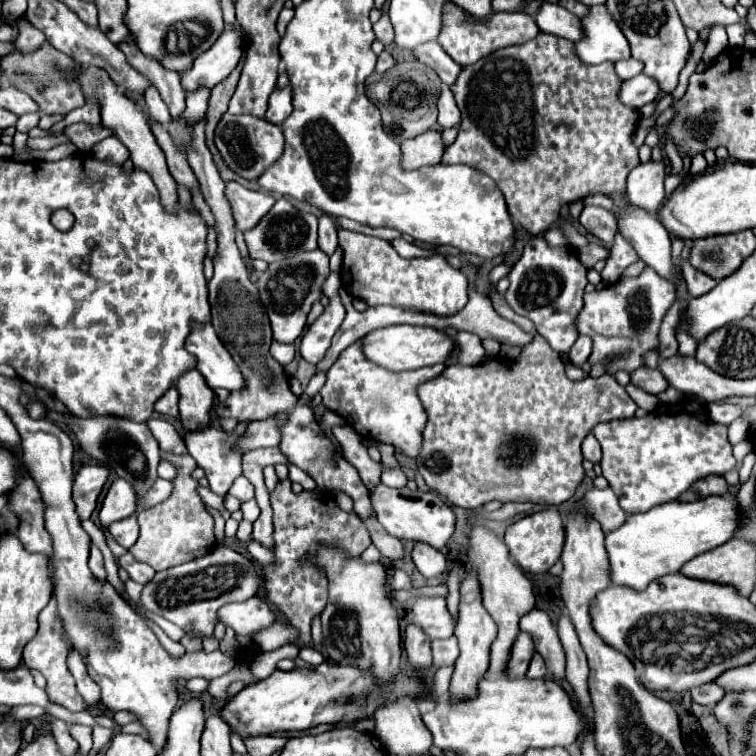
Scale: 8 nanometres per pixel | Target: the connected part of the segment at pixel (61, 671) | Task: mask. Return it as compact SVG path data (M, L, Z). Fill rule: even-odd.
M51 598L51 602L47 604L47 610L43 610L39 614L39 632L25 646L23 662L25 662L27 668L35 668L35 670L39 670L45 676L45 680L47 680L47 694L49 694L51 702L61 704L61 706L65 706L71 712L89 710L93 716L105 716L105 710L101 706L87 706L83 702L83 698L79 698L79 692L75 690L75 678L71 676L71 672L67 668L67 654L69 654L69 642L67 642L65 632L63 632L63 622L61 622L59 612L57 612L57 602L55 602L55 598Z

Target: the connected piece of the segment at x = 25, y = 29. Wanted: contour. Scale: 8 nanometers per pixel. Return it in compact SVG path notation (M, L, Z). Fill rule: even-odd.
M21 16L17 20L17 28L19 28L19 36L17 36L15 48L19 48L21 52L25 52L25 50L29 50L29 52L31 50L37 50L37 46L41 46L45 42L43 32L41 30L35 30L31 26L31 22L27 22L25 16Z

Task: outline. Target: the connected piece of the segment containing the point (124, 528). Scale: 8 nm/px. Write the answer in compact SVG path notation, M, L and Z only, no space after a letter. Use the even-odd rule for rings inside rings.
M129 516L129 518L121 520L121 522L115 522L113 526L109 526L109 532L111 532L111 536L113 536L113 540L117 544L121 544L123 548L131 548L139 538L137 518Z

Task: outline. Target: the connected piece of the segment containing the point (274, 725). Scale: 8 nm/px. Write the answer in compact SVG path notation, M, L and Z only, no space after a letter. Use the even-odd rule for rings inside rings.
M323 662L317 668L293 668L289 672L275 670L269 678L243 688L235 694L221 710L221 716L229 722L231 730L237 730L241 738L255 736L255 734L271 734L277 730L287 732L303 732L315 728L319 724L339 724L339 722L355 722L373 718L375 710L383 702L383 686L375 686L375 678L367 674L367 670L359 670L355 666L343 666L335 662Z

